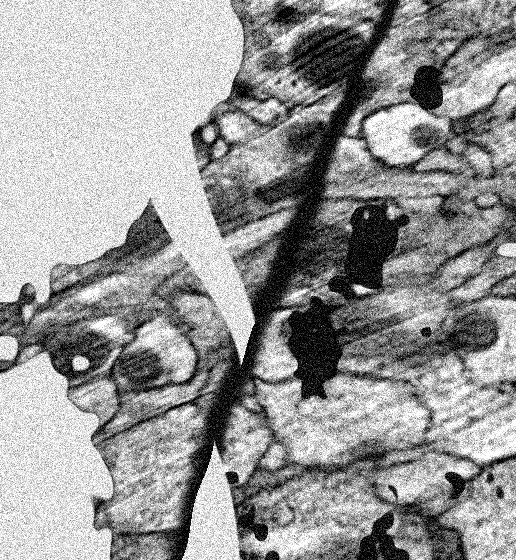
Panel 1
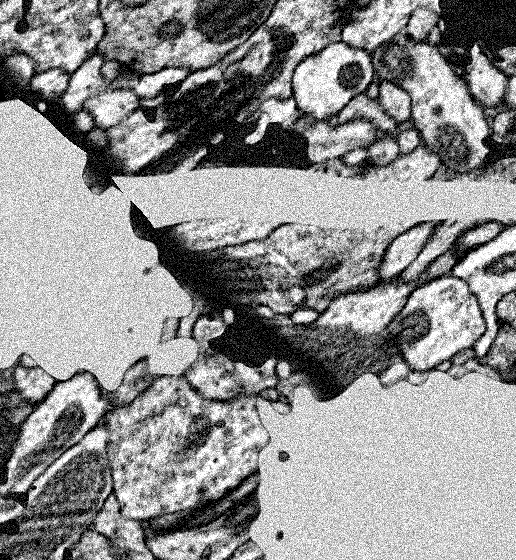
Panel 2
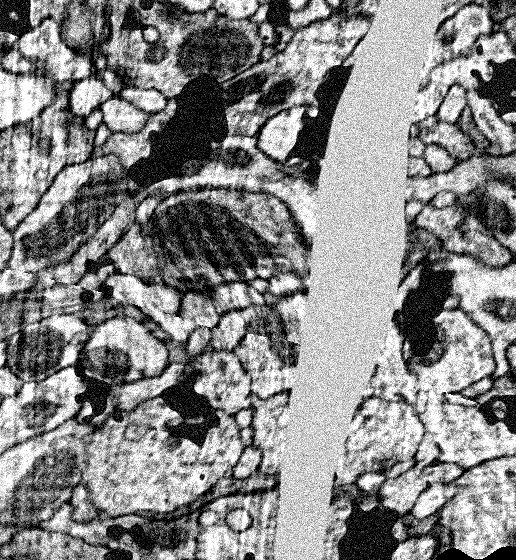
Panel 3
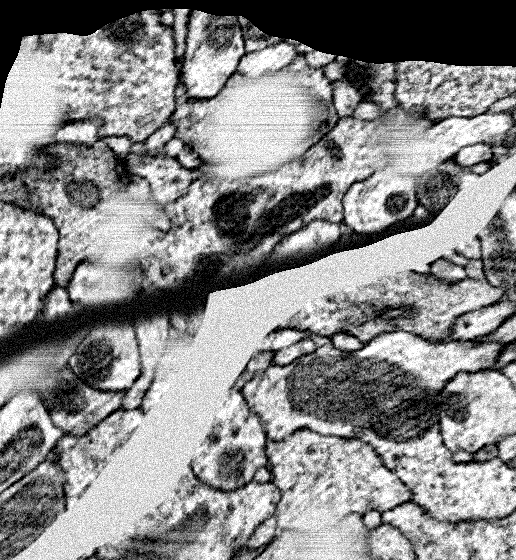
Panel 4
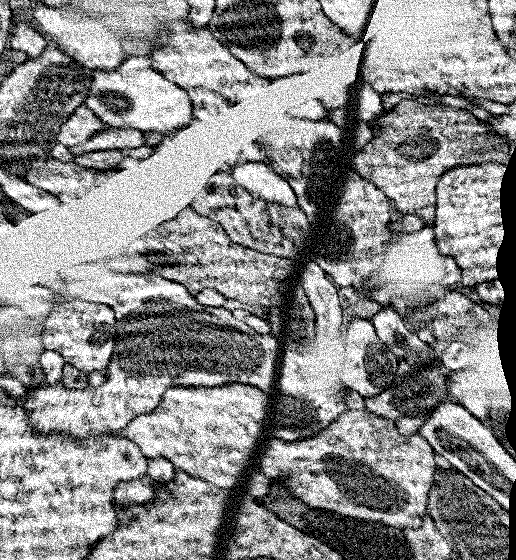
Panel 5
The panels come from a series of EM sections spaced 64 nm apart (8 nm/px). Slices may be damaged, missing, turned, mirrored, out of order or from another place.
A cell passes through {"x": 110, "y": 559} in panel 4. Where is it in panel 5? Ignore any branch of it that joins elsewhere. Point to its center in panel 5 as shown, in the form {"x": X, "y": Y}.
{"x": 361, "y": 467}

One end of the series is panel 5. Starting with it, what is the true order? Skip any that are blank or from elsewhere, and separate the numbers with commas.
5, 4, 2, 1, 3

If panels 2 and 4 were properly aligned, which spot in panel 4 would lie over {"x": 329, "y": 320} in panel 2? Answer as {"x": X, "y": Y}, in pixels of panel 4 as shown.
{"x": 373, "y": 355}

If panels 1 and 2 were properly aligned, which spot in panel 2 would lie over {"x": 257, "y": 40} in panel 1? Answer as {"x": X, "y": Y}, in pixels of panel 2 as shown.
{"x": 143, "y": 12}

